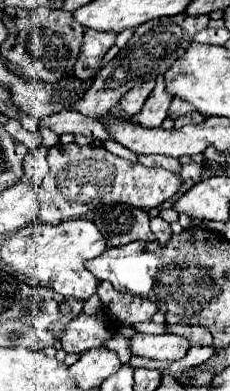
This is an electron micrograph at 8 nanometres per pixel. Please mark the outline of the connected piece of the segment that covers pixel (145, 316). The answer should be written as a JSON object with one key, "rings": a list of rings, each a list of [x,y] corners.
{"rings":[[[110,282],[98,284],[98,296],[116,328],[146,322],[156,314],[156,306],[152,302],[146,298],[136,298],[132,294],[122,294]]]}

